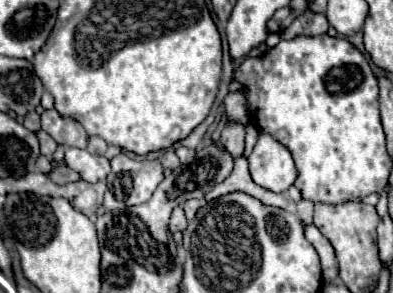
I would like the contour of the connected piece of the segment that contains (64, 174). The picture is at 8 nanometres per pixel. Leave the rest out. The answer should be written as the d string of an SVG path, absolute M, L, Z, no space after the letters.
M55 165L55 167L51 169L51 173L49 173L49 179L55 181L57 185L65 185L65 183L77 181L79 175L77 175L73 169L69 169L67 165Z

